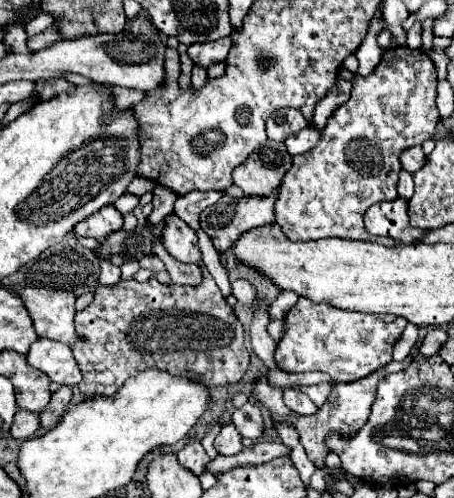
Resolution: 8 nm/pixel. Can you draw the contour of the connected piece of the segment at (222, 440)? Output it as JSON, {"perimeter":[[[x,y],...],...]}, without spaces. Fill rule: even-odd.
{"perimeter":[[[229,423],[225,429],[221,429],[221,433],[215,439],[215,449],[221,455],[237,455],[239,451],[243,451],[243,443],[241,443],[241,435],[235,429],[233,423]]]}

